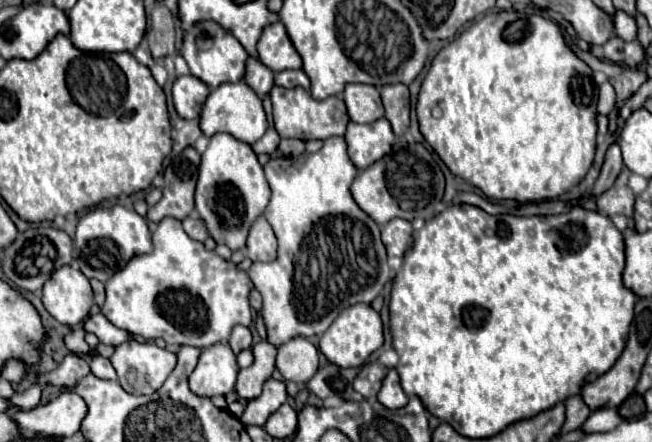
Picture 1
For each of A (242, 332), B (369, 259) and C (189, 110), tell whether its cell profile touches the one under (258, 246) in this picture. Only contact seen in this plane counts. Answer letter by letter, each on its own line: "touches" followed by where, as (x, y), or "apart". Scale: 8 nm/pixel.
A: apart
B: touches (276, 240)
C: apart

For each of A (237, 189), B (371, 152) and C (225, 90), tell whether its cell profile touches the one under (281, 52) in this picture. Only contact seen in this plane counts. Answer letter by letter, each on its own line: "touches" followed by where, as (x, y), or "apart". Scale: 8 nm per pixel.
A: apart
B: apart
C: apart

